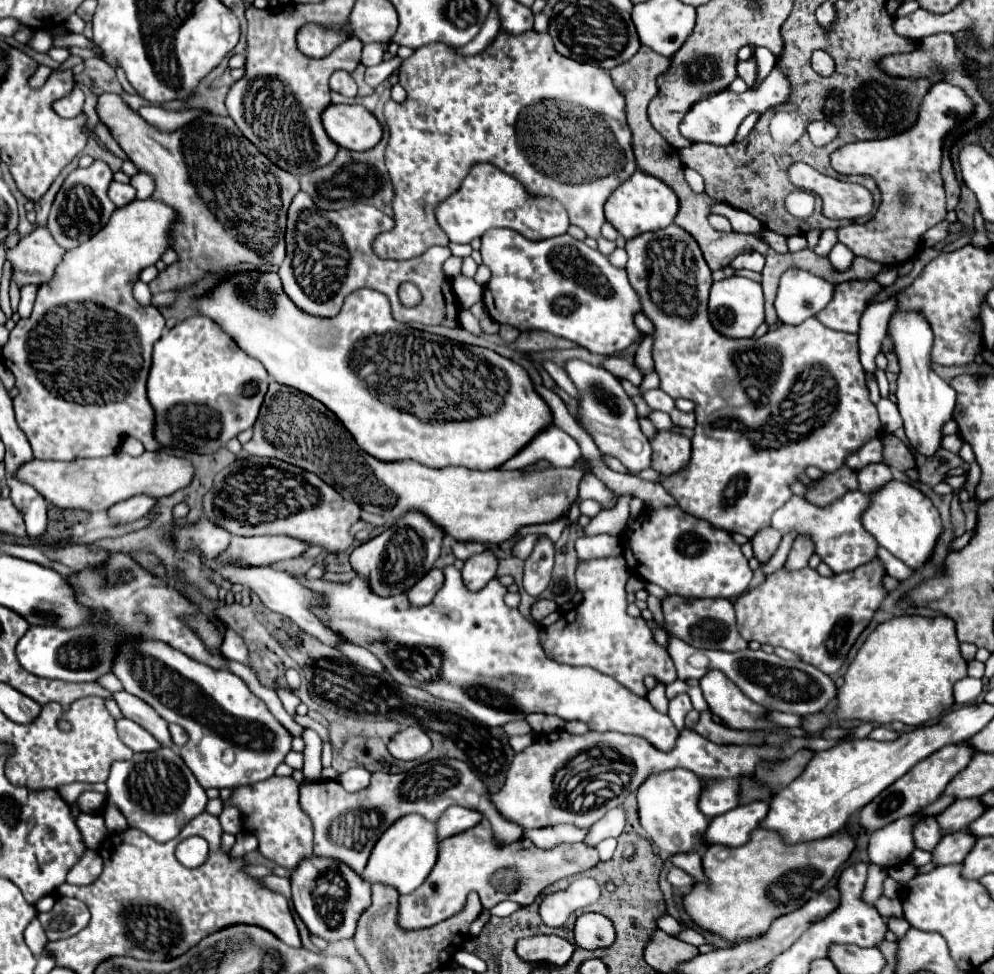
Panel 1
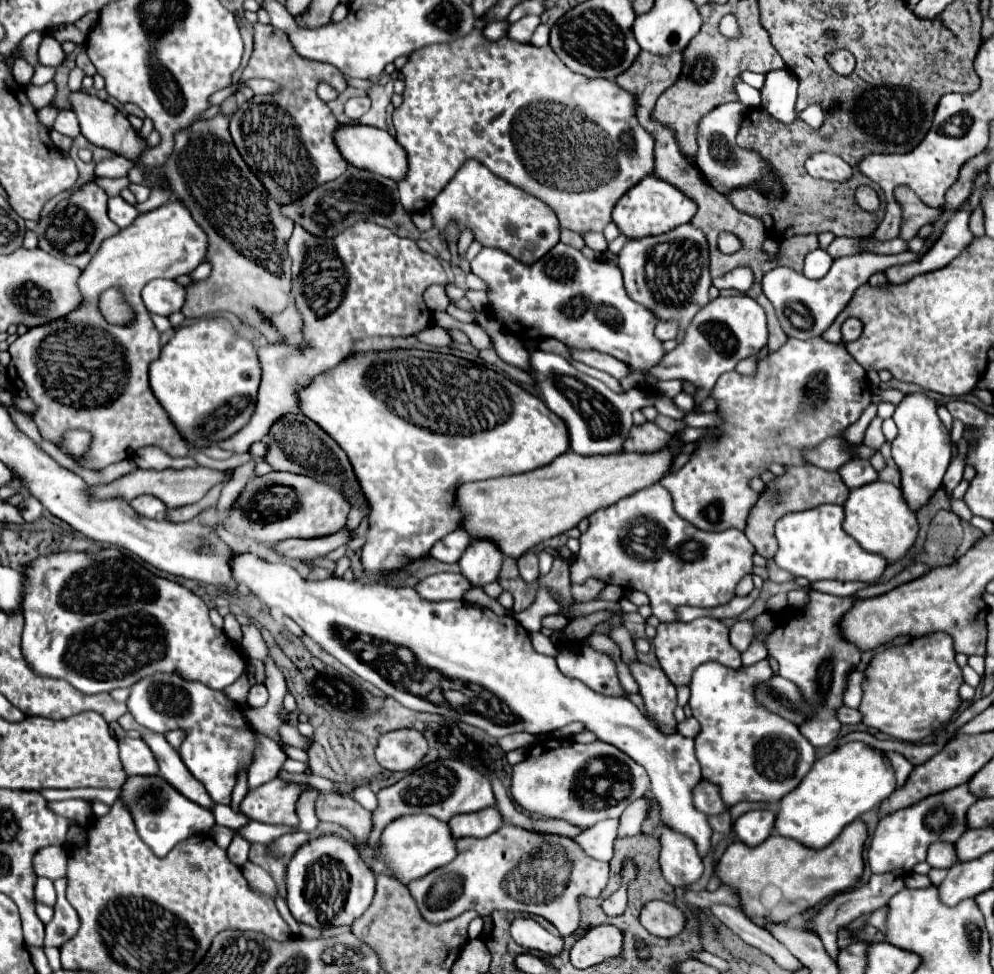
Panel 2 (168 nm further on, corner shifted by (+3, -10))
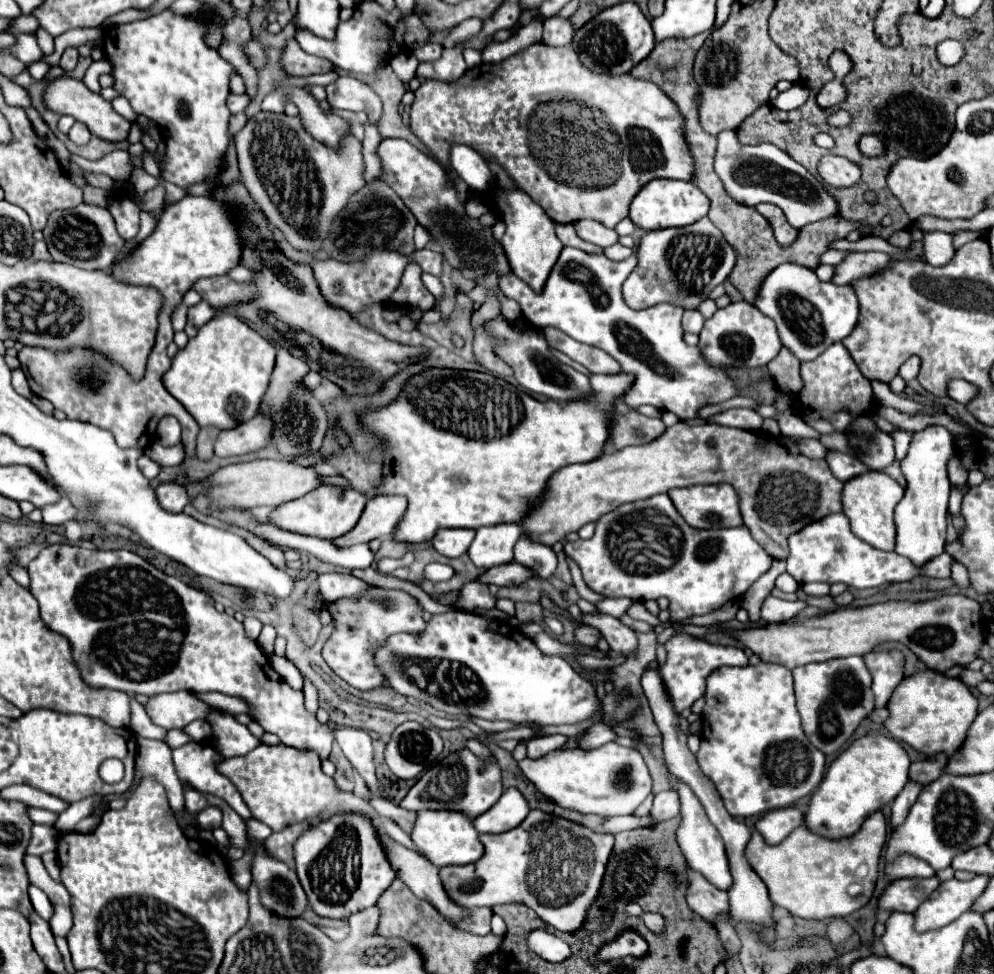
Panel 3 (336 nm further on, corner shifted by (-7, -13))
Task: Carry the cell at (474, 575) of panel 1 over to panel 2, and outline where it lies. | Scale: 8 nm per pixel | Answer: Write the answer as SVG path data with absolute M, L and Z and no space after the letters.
M472 541L470 549L458 561L462 575L474 585L484 587L498 579L502 567L502 553L490 541Z

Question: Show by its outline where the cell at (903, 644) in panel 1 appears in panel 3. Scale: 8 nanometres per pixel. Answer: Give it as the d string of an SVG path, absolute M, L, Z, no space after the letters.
M926 670L898 684L888 702L888 710L890 718L884 722L884 726L896 740L910 744L914 750L926 756L940 752L952 756L966 740L966 732L978 714L978 700L962 680L946 678L940 672Z

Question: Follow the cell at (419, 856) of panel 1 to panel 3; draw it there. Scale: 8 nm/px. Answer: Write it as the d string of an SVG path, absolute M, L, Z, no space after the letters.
M420 810L412 830L414 844L438 868L450 864L472 864L480 860L480 856L484 854L484 846L478 836L480 834L476 832L472 818L464 812L454 812L454 810Z

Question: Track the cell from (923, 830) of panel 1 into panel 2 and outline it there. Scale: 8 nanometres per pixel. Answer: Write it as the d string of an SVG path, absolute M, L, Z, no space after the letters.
M938 841L938 843L932 843L928 847L928 859L930 867L942 867L942 869L948 869L952 867L958 859L956 859L956 853L954 853L954 845L952 843L944 843L944 841Z

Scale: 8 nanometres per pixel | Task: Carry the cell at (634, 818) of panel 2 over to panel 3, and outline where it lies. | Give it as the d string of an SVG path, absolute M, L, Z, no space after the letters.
M666 790L666 792L656 794L654 806L652 806L652 816L654 816L656 822L670 820L670 818L674 818L678 814L680 814L680 800L678 800L676 790Z

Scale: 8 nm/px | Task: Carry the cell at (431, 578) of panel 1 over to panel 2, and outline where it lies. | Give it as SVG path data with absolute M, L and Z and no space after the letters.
M438 573L422 579L414 589L426 601L444 601L444 599L462 599L464 591L472 585L456 573Z

